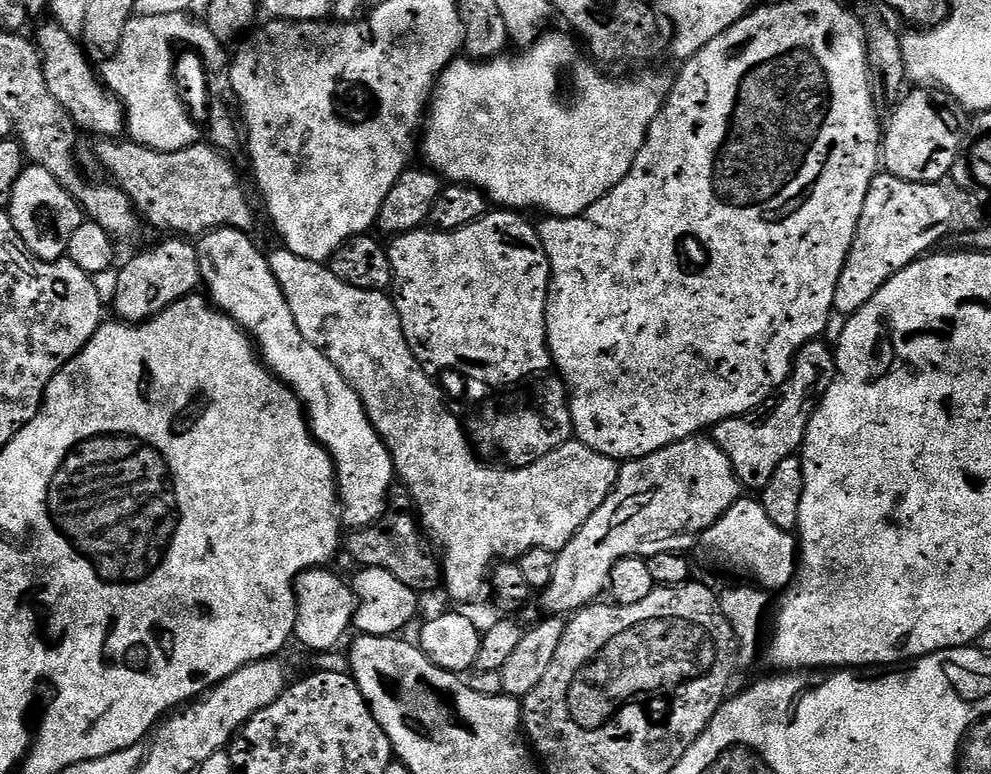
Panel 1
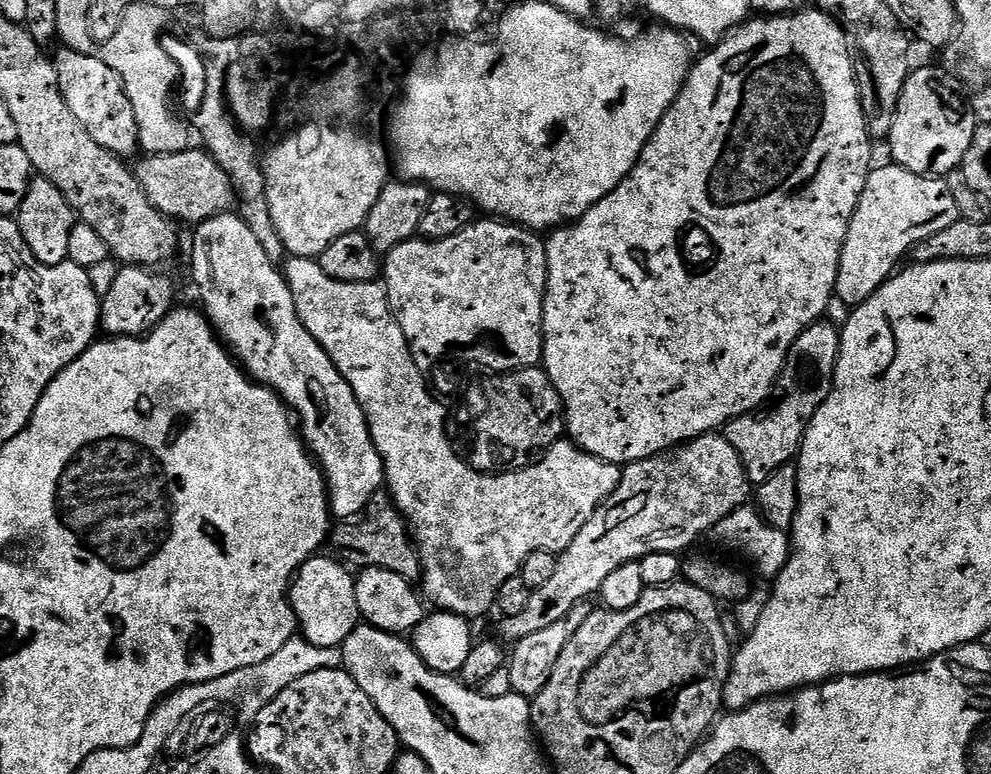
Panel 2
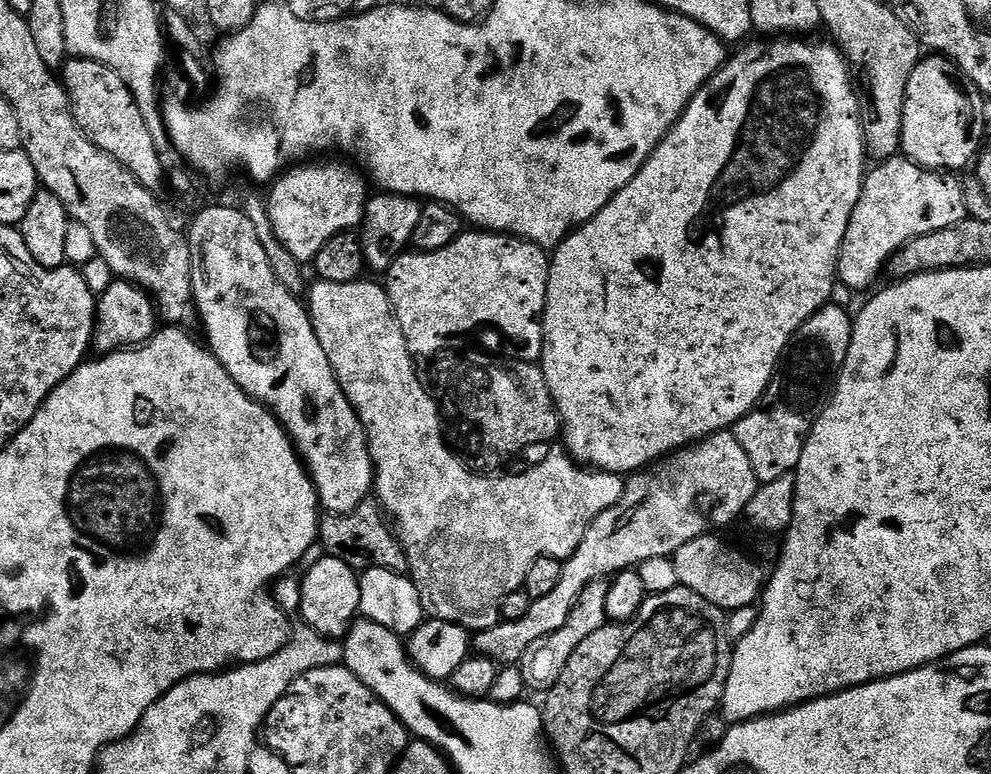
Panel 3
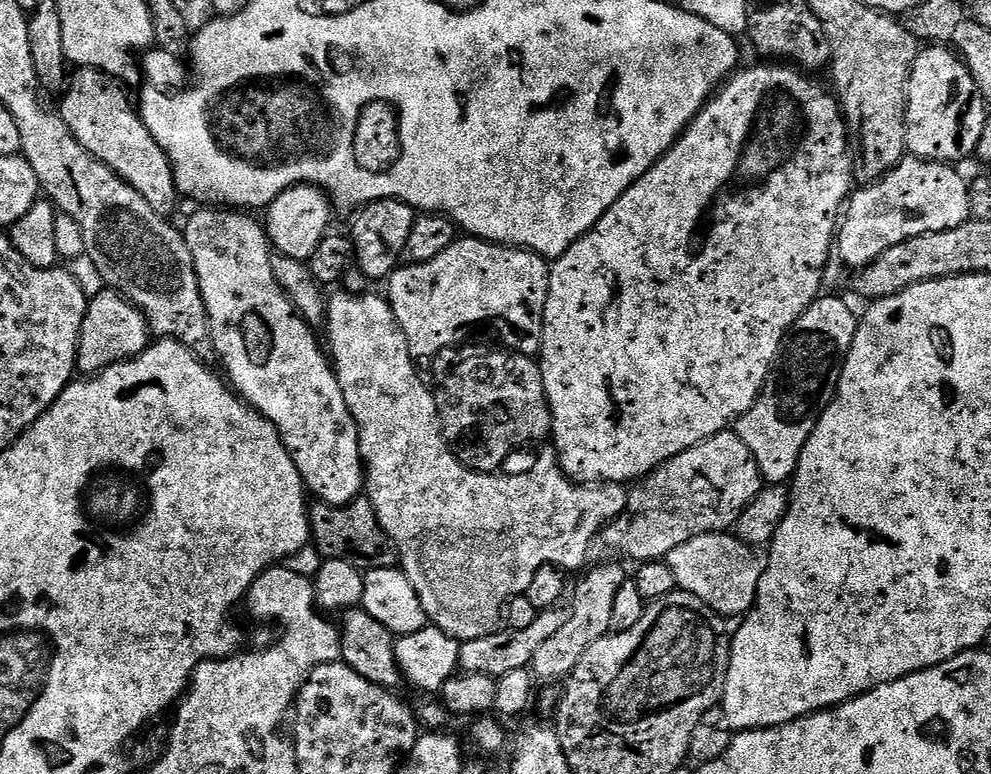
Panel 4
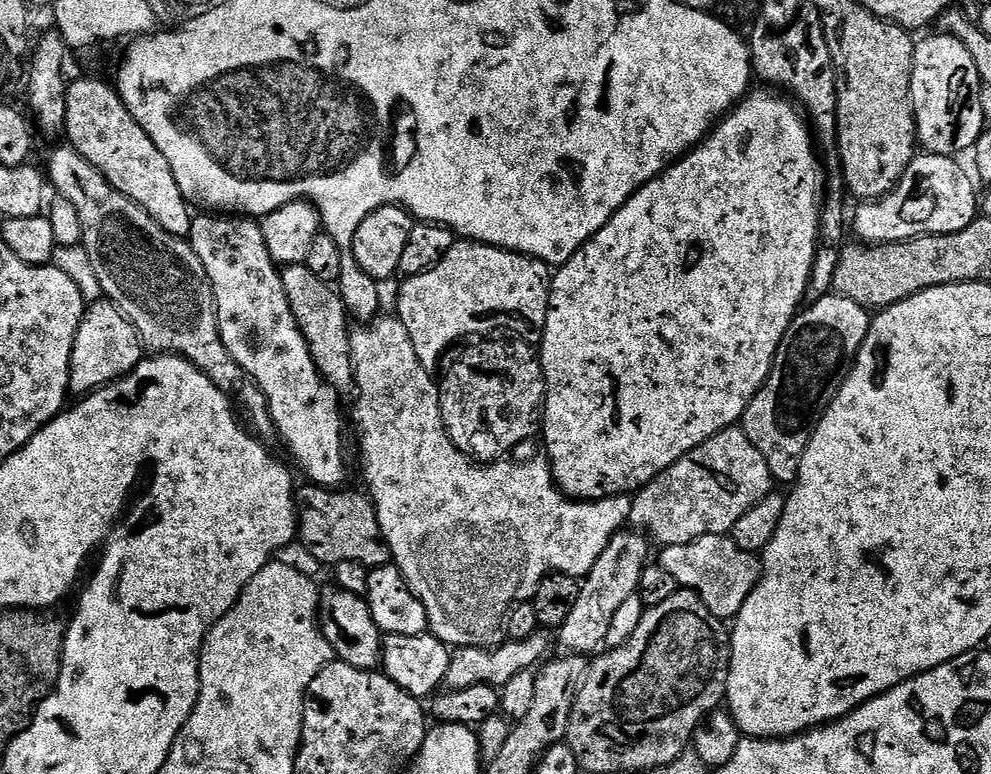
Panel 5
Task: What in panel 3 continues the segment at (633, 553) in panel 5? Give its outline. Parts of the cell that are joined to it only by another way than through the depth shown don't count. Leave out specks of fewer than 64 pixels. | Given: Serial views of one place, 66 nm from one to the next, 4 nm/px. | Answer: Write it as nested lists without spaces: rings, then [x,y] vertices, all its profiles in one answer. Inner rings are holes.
[[[595,580],[590,586],[586,586],[586,590],[582,590],[578,602],[570,610],[570,618],[566,618],[564,626],[554,630],[554,634],[550,634],[546,638],[538,638],[538,642],[533,642],[527,647],[518,667],[524,687],[529,693],[547,694],[558,682],[562,670],[566,670],[566,662],[570,662],[570,658],[574,658],[574,650],[578,650],[578,646],[582,646],[582,642],[586,642],[586,638],[590,638],[590,634],[594,634],[594,630],[604,627],[608,620],[607,594],[608,584],[604,580]]]

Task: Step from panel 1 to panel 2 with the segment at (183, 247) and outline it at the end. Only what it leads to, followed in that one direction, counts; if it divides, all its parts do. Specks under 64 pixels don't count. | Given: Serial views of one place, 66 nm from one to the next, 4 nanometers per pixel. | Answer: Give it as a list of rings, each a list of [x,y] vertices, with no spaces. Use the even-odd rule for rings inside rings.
[[[148,266],[121,267],[114,286],[110,286],[110,294],[103,296],[100,302],[100,327],[109,337],[147,336],[173,311],[176,288],[171,278],[160,272],[163,271]]]

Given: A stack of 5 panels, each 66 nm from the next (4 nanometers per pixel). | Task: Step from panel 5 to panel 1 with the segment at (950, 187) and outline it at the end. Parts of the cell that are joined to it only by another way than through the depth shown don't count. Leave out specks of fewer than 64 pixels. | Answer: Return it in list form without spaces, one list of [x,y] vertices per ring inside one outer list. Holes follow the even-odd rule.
[[[877,174],[870,182],[850,254],[834,290],[835,315],[847,318],[862,310],[894,274],[931,253],[951,224],[954,217],[950,198],[940,184],[906,182],[897,176]]]

